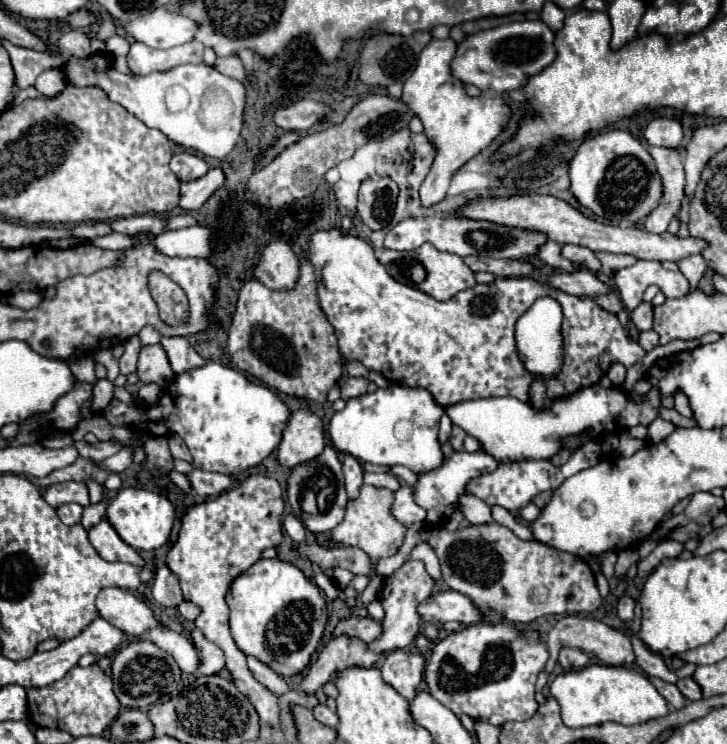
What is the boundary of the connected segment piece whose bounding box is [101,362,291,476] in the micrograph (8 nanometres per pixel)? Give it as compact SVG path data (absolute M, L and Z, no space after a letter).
M207 362L203 368L177 376L167 386L165 396L155 406L145 408L145 416L141 406L131 408L115 398L101 414L113 426L129 424L137 431L153 432L156 436L164 436L165 426L185 440L195 468L227 476L261 464L279 446L283 428L291 418L291 410L273 390L253 384L241 372L217 362Z

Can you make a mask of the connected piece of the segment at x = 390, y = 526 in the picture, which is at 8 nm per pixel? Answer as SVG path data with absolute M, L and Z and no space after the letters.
M363 486L359 498L347 504L343 522L333 528L332 542L361 548L363 552L367 552L367 556L371 560L381 560L381 558L393 556L399 550L407 528L391 516L391 512L389 512L391 502L393 502L391 490L377 488L377 486Z

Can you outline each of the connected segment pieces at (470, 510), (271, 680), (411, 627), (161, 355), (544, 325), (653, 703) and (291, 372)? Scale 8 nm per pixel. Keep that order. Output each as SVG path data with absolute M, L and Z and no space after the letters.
M463 494L459 498L459 510L463 512L463 516L471 524L491 524L491 522L495 522L493 516L491 516L491 508L483 500L479 500L471 494Z
M247 656L247 666L249 666L249 670L253 672L253 676L255 676L263 686L267 686L271 692L275 692L277 696L289 692L287 682L285 682L277 672L271 672L271 668L267 668L267 664L259 662L259 660L253 658L253 656Z
M407 560L407 564L403 564L397 572L393 572L391 576L385 578L385 586L383 586L383 592L379 596L381 604L385 604L385 618L383 618L383 636L379 636L379 640L371 640L367 642L367 646L373 650L373 652L379 652L379 654L387 654L387 652L393 652L393 650L401 650L401 648L407 648L419 628L421 628L421 618L417 614L417 606L431 596L433 592L433 584L435 580L427 574L425 570L425 564L421 560Z
M161 344L141 348L139 362L137 362L137 376L145 384L155 382L159 386L167 386L171 382L171 378L175 378Z
M543 296L543 298L535 300L535 304L517 320L515 340L517 340L517 348L519 348L519 358L523 360L523 364L529 372L541 374L541 376L553 376L559 372L561 362L563 362L561 320L563 320L561 304L551 296Z
M591 664L581 670L559 674L551 682L551 696L561 706L561 718L569 728L597 726L603 722L619 722L625 726L641 724L669 714L667 700L657 692L643 672L625 666Z
M301 260L301 276L291 292L269 290L259 280L249 280L239 292L237 310L229 330L229 354L239 370L253 374L277 392L325 402L327 392L343 374L335 330L317 302L313 268Z

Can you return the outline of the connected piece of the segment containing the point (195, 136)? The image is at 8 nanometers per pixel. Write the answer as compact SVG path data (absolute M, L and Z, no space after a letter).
M69 58L65 62L65 76L67 82L73 82L75 86L103 88L113 102L135 114L149 128L157 128L171 142L211 158L225 158L235 148L241 134L247 90L243 82L223 76L205 62L181 64L179 68L169 68L167 72L153 72L147 76L127 76L115 68L97 72L93 62L87 58Z

